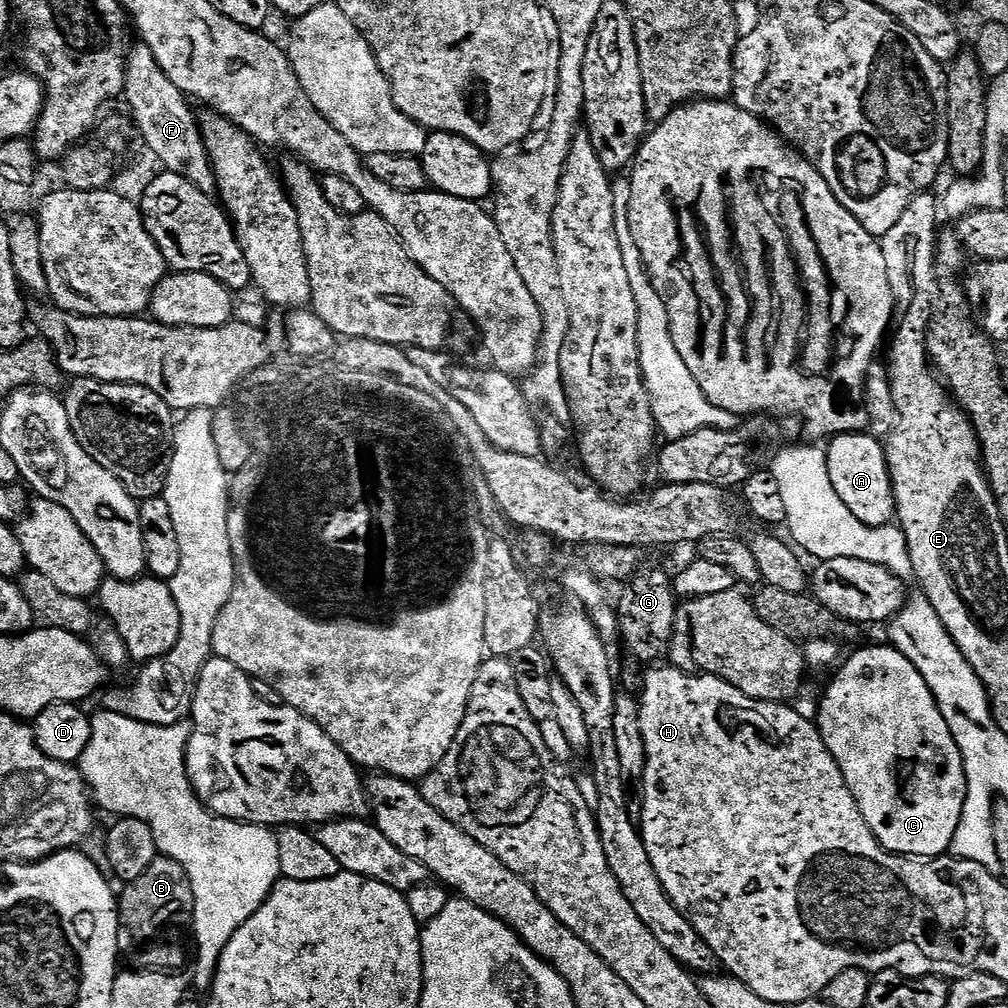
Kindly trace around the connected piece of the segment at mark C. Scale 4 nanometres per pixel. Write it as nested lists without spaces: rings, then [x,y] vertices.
[[[891,646],[860,648],[848,661],[846,660],[835,669],[836,677],[829,682],[828,689],[824,692],[824,700],[822,696],[818,704],[818,727],[821,738],[838,762],[838,770],[842,770],[842,778],[846,778],[846,786],[850,786],[850,794],[854,794],[854,802],[858,802],[858,810],[862,810],[862,818],[866,818],[866,826],[870,826],[870,830],[887,852],[913,858],[935,858],[945,855],[952,847],[952,839],[958,829],[959,819],[962,818],[963,806],[966,805],[966,766],[962,762],[962,750],[958,750],[958,742],[954,742],[954,734],[950,734],[950,726],[946,726],[946,719],[942,718],[942,711],[938,710],[938,702],[930,686],[926,686],[926,678],[918,674],[910,658],[906,658]]]

